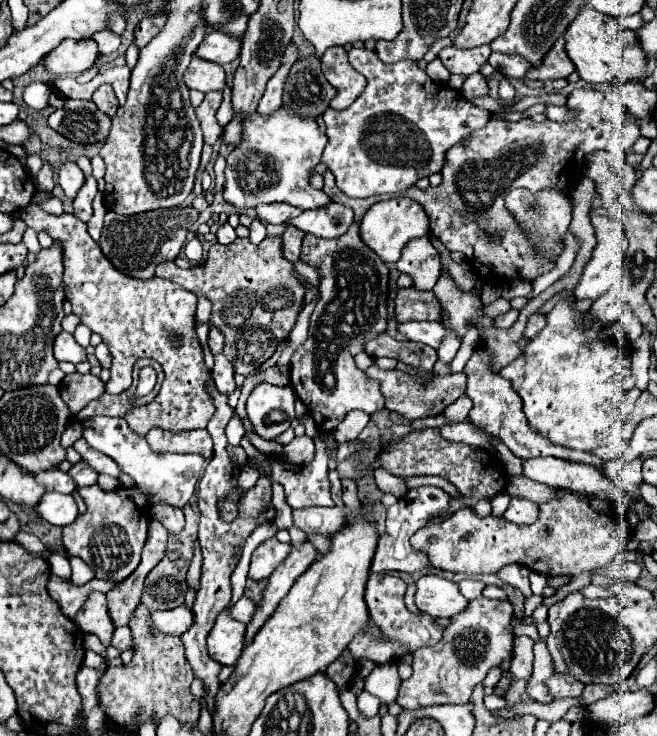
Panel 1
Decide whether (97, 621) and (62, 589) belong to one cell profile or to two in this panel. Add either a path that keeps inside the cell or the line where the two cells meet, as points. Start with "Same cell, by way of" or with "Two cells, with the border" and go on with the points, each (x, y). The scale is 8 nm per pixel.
Two cells, with the border (74, 619), (74, 615), (81, 609), (81, 606), (85, 603), (85, 600), (87, 600), (91, 592), (99, 591), (102, 593), (106, 593)

